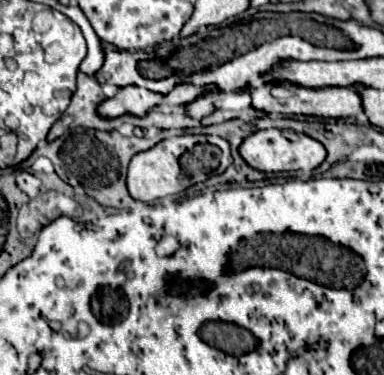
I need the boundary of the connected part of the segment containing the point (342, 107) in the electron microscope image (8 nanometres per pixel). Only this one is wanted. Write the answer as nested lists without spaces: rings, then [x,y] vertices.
[[[282,83],[278,85],[278,95],[272,91],[272,85],[262,85],[252,89],[252,105],[254,109],[266,113],[282,113],[282,115],[310,115],[310,117],[348,117],[354,119],[364,113],[362,97],[356,89],[300,89],[296,85]]]

